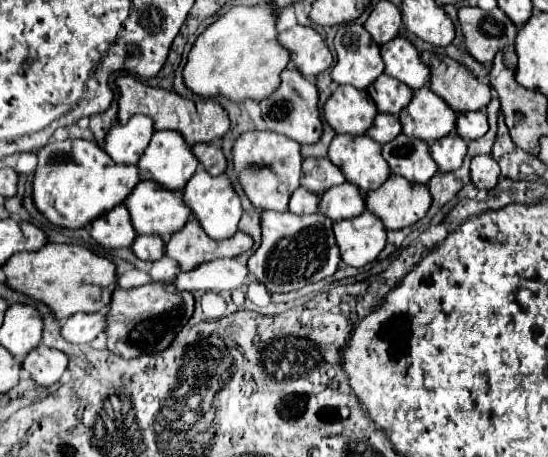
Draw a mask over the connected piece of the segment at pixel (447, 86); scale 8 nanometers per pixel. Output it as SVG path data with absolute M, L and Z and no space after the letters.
M423 52L421 60L431 70L429 88L441 96L457 114L485 110L491 100L491 88L487 84L479 84L465 66L433 52Z

